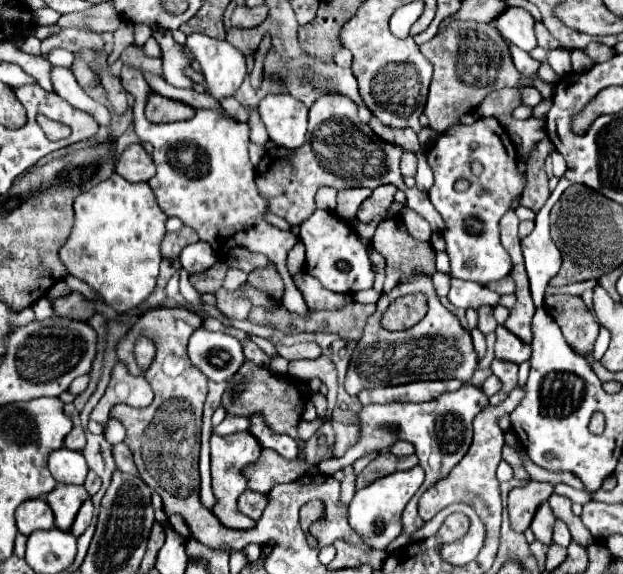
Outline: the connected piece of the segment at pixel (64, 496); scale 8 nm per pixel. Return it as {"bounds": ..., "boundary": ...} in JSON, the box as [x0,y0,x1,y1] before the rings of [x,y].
{"bounds":[46,485,92,531],"boundary":[[[56,485],[48,495],[46,503],[54,511],[56,527],[62,531],[68,531],[74,523],[74,517],[84,501],[88,501],[92,495],[84,489],[84,485]]]}

